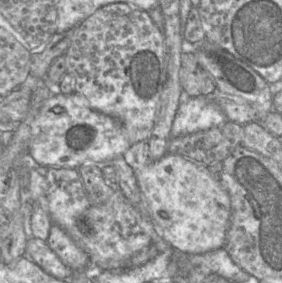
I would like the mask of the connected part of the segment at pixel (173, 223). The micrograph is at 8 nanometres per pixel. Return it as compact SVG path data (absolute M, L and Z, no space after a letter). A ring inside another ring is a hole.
M168 152L159 160L145 164L136 179L154 222L163 232L162 238L174 250L193 255L224 248L231 201L207 166Z

